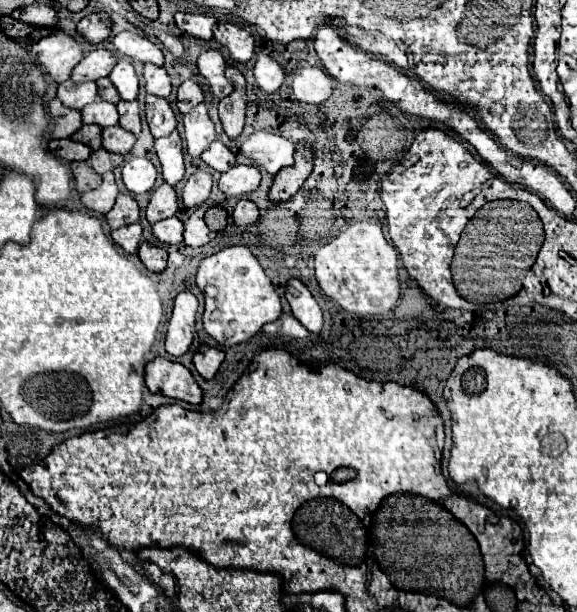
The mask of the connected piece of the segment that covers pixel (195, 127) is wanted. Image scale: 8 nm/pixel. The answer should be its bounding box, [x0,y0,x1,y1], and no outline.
[183,104,215,158]

